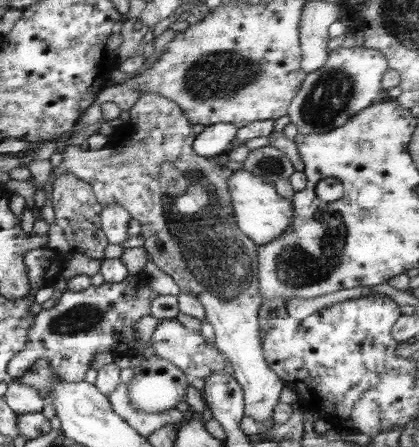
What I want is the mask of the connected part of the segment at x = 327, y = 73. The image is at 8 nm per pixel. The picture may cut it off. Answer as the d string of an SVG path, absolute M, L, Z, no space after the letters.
M364 45L351 48L338 47L333 49L327 62L318 70L307 73L303 80L303 87L292 99L290 111L287 116L290 123L296 125L299 134L308 135L312 133L324 134L334 131L348 123L354 116L364 111L366 107L372 107L374 100L378 100L378 94L382 92L383 76L390 70L390 62L383 52Z

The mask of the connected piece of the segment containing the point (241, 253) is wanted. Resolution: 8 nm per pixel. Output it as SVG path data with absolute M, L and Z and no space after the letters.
M145 92L141 94L135 107L128 111L130 113L130 120L127 124L132 124L132 138L138 138L144 142L144 150L128 150L128 146L114 146L118 150L108 150L105 146L99 150L82 150L81 146L74 146L70 144L66 146L63 151L62 163L58 168L52 170L52 174L55 178L62 176L63 174L74 174L76 178L88 182L94 190L94 196L96 196L96 202L103 206L111 204L119 204L123 206L131 214L131 218L138 220L141 224L140 234L144 237L143 248L152 257L152 262L155 266L171 276L176 284L181 288L182 292L195 296L205 308L205 319L212 324L215 330L215 347L225 354L230 366L232 367L232 376L235 377L239 384L243 388L244 394L247 394L247 410L246 414L253 418L256 422L265 422L265 420L272 419L272 411L274 406L278 404L282 389L285 387L284 381L279 377L274 369L267 364L265 352L263 351L262 343L262 331L260 330L260 324L258 323L258 312L262 306L263 298L259 295L259 247L253 242L251 237L244 233L239 227L239 223L235 220L235 209L231 200L231 193L228 192L228 179L232 175L232 171L224 170L224 167L218 166L214 162L213 158L204 158L199 156L194 150L194 143L196 141L196 134L193 131L193 125L187 114L180 109L180 106L175 101L168 100L167 97L160 96L158 92Z

